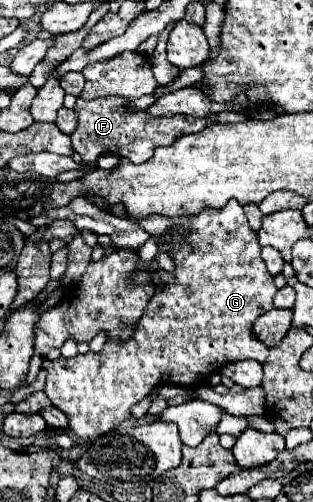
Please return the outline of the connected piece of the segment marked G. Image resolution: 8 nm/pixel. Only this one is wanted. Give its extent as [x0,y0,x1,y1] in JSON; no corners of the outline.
[44,199,278,439]

